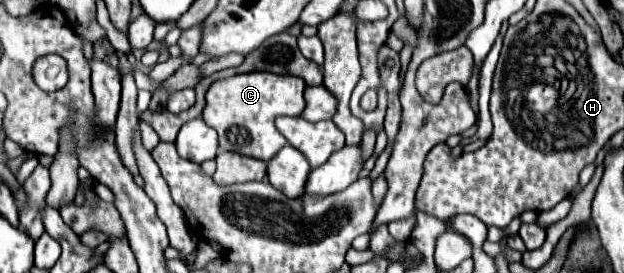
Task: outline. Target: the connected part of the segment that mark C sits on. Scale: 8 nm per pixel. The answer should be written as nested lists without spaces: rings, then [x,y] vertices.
[[[250,72],[224,78],[214,82],[206,92],[202,118],[218,132],[220,148],[268,162],[288,144],[288,140],[284,140],[284,136],[276,130],[274,120],[278,116],[300,116],[304,110],[304,88],[304,80],[290,74],[280,76],[272,72]]]

